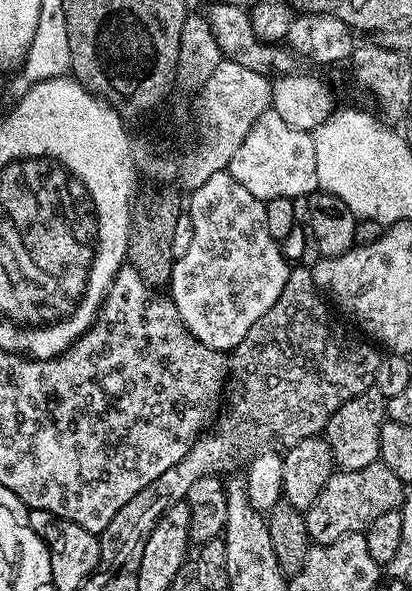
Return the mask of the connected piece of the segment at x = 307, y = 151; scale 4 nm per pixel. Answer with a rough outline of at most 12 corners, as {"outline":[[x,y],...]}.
{"outline":[[273,110],[226,171],[254,198],[318,188],[312,132]]}

